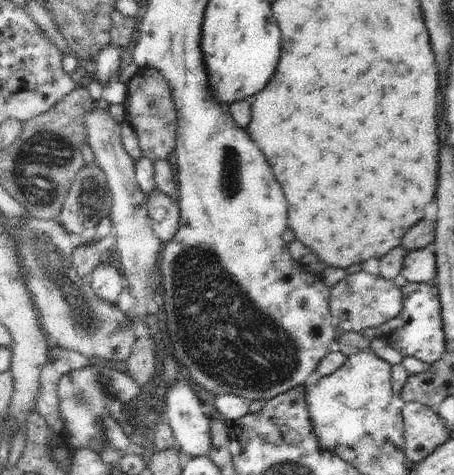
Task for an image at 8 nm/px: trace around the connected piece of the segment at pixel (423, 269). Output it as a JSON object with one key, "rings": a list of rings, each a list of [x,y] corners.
{"rings":[[[436,246],[411,251],[405,258],[400,272],[409,283],[427,283],[436,277]]]}

